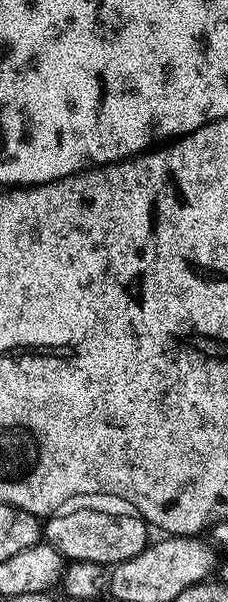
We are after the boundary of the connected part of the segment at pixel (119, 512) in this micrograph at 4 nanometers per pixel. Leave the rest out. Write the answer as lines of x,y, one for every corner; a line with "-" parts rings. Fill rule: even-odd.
74,495
55,506
43,522
47,544
54,546
68,561
89,561
101,567
138,555
150,544
150,526
138,510
118,495
-
49,520
49,521
48,521

